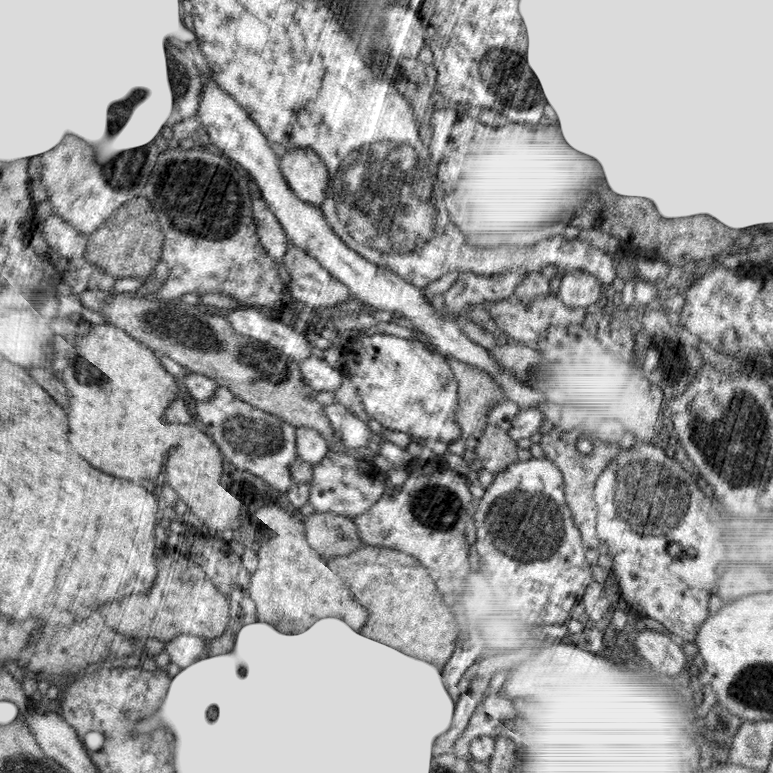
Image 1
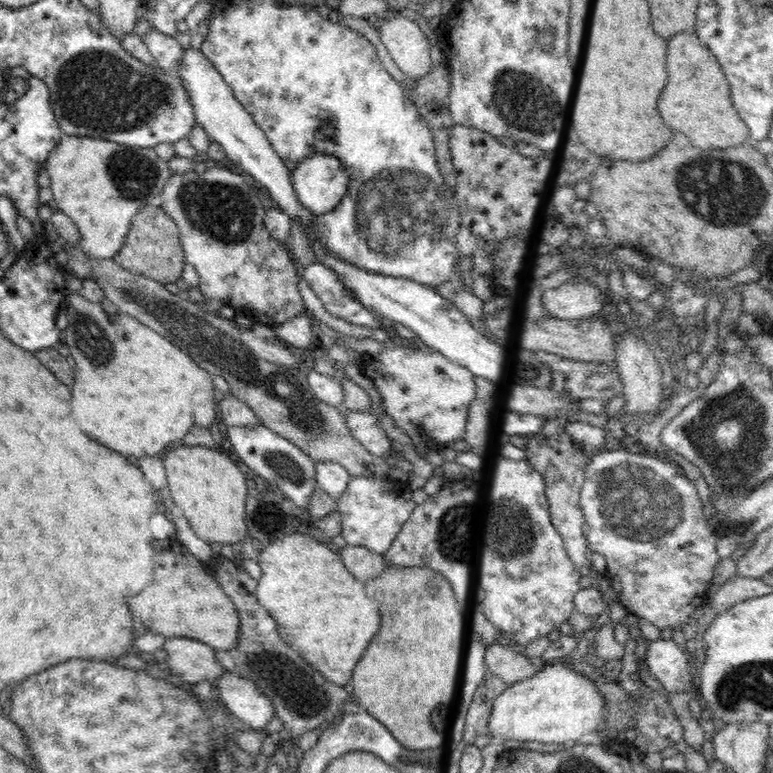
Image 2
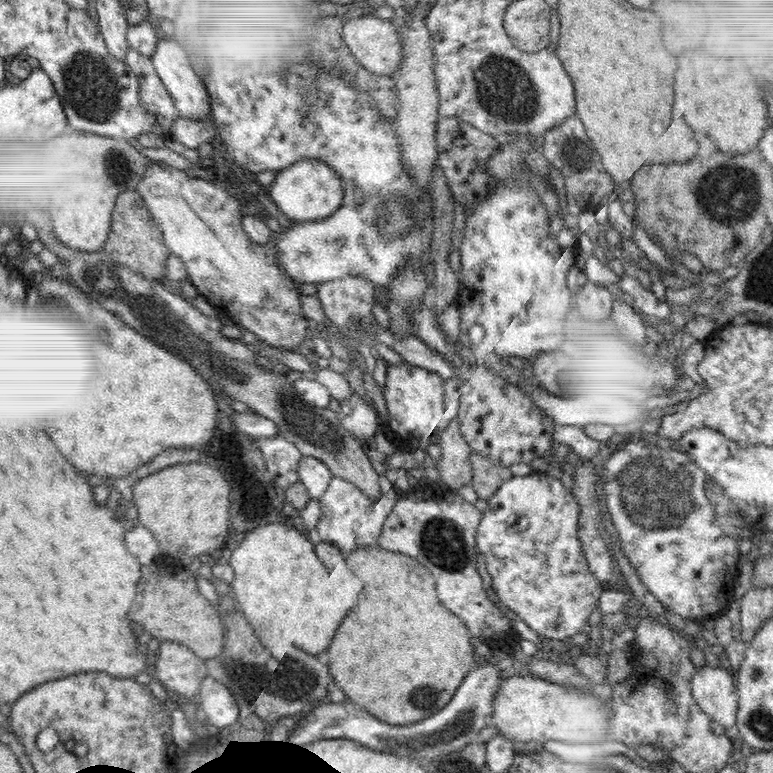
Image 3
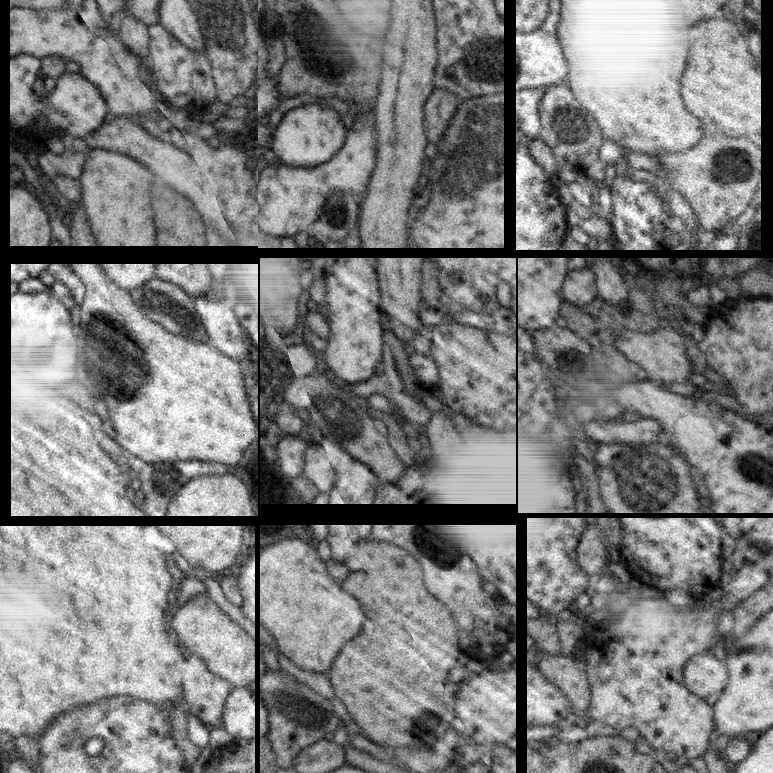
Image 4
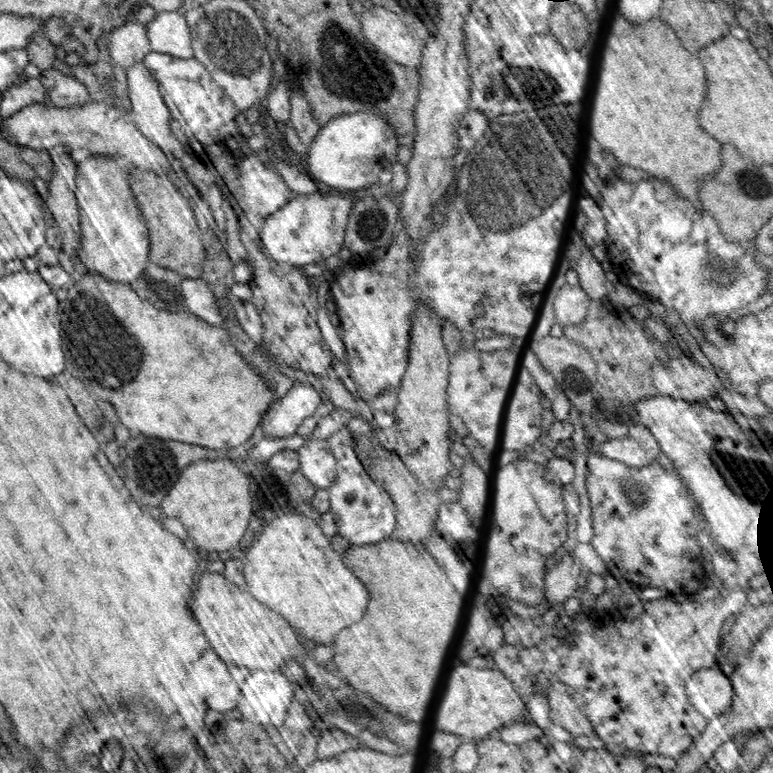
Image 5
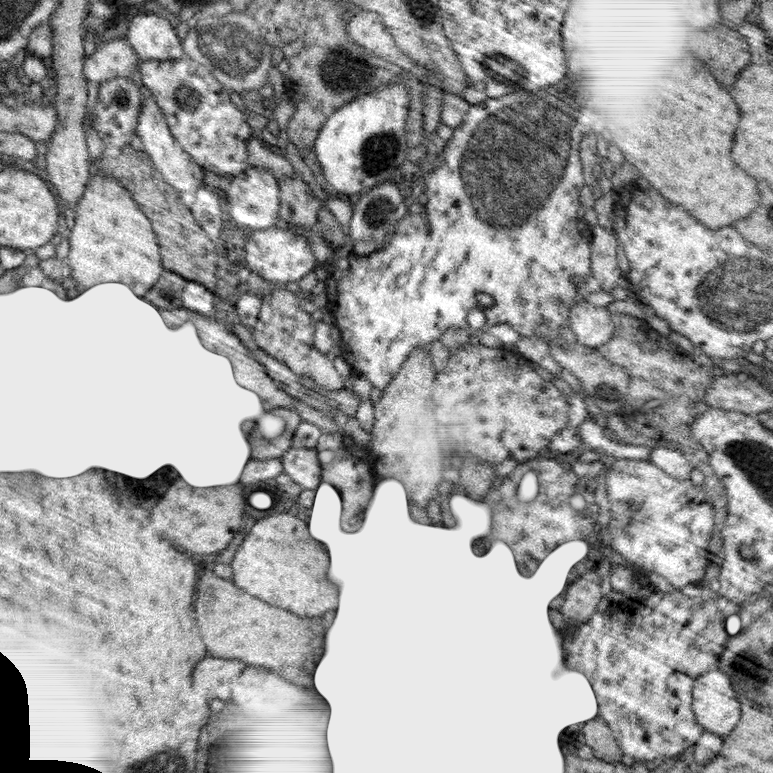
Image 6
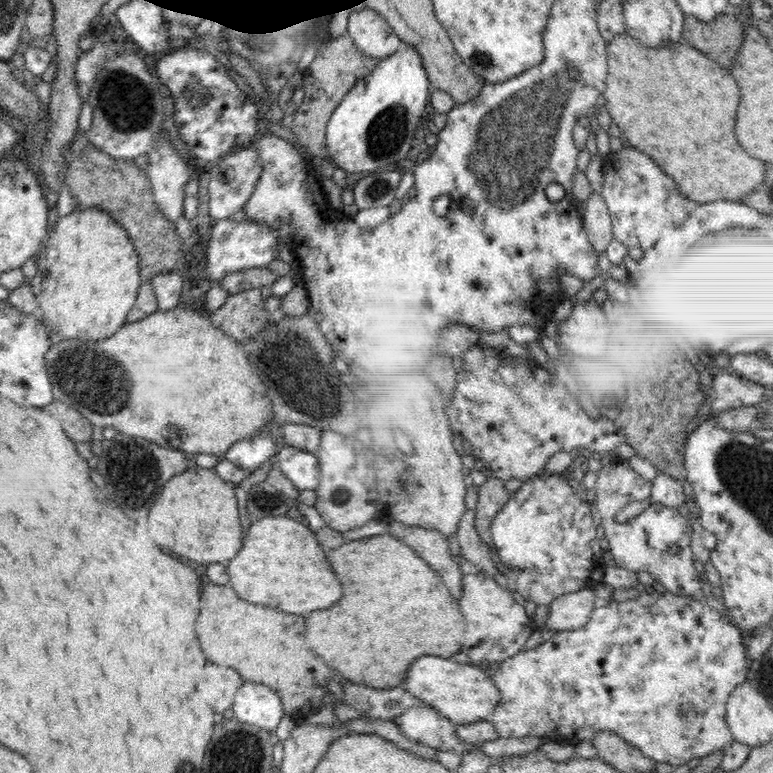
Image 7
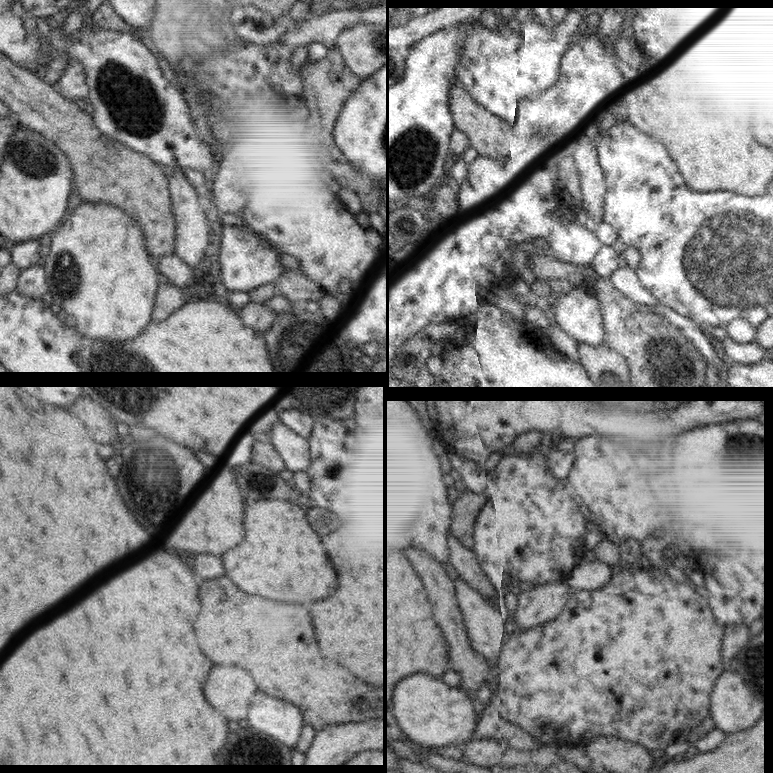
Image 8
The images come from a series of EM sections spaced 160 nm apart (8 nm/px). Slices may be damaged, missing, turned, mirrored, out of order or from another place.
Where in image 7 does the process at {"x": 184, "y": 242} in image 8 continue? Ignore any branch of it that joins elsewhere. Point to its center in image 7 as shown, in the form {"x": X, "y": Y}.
{"x": 171, "y": 174}

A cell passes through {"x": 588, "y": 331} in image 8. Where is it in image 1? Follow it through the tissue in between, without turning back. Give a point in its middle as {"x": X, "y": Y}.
{"x": 578, "y": 290}

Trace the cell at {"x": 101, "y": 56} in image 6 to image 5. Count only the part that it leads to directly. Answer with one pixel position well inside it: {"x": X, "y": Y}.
{"x": 129, "y": 45}

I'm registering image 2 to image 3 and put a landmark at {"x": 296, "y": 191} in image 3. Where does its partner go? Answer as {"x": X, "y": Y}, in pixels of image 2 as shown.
{"x": 313, "y": 173}

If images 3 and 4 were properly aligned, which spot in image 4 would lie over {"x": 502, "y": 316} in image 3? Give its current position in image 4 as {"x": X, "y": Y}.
{"x": 496, "y": 269}

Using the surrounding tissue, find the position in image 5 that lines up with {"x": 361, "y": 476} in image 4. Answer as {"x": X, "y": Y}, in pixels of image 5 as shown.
{"x": 380, "y": 504}

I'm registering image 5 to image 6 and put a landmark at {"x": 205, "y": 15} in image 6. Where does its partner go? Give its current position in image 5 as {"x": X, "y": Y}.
{"x": 207, "y": 5}

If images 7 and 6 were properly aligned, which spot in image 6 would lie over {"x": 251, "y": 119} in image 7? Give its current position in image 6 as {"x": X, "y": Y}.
{"x": 246, "y": 125}

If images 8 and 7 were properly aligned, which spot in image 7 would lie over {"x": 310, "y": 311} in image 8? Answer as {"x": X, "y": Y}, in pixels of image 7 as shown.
{"x": 282, "y": 293}

